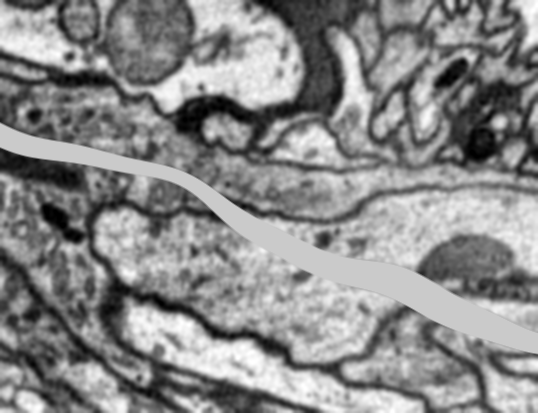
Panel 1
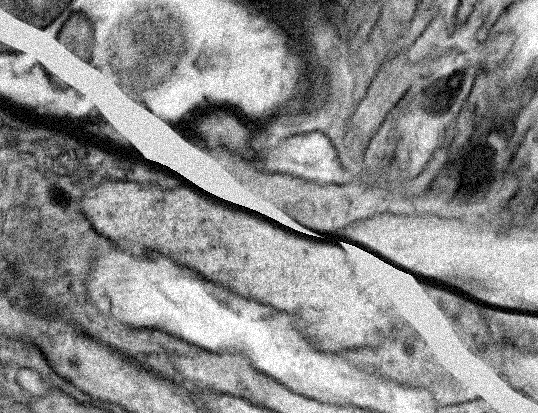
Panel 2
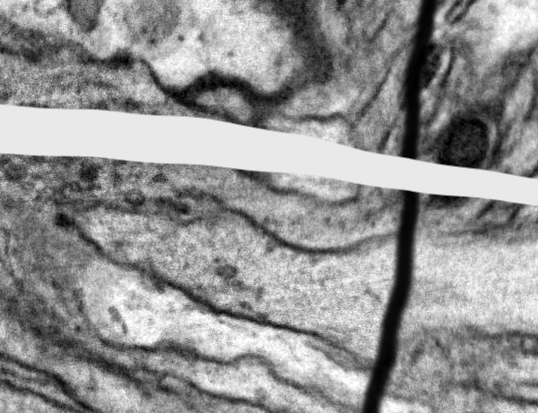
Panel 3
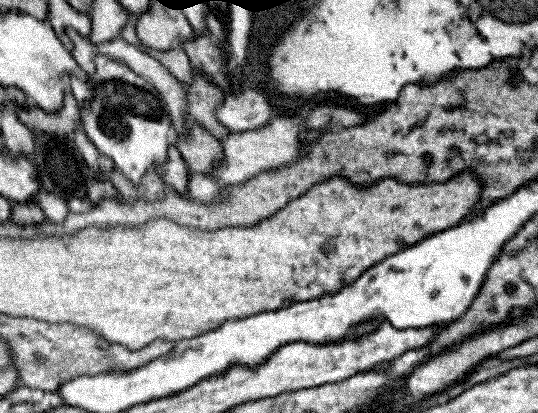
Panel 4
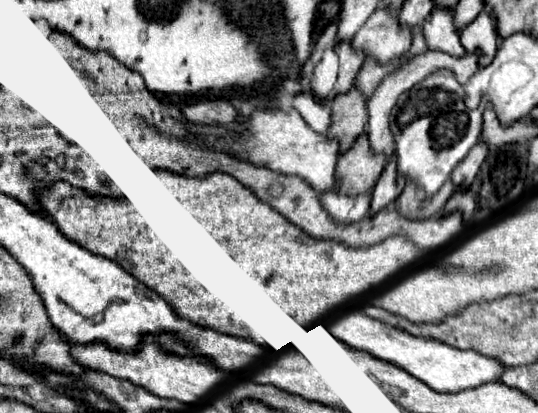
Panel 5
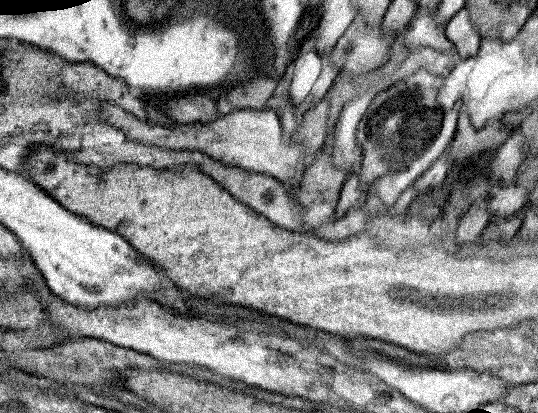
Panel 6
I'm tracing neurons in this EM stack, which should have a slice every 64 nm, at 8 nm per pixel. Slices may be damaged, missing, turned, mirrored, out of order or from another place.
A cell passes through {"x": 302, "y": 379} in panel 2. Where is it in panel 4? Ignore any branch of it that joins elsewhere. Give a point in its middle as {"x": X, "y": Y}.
{"x": 433, "y": 282}

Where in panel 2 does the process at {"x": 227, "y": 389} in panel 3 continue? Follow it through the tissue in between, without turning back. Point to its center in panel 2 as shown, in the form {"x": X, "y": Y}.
{"x": 231, "y": 375}

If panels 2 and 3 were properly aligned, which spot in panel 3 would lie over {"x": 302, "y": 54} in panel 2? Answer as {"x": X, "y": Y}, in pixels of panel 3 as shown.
{"x": 314, "y": 37}

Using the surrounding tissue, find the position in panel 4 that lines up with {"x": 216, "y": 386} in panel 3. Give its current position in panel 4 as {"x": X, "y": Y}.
{"x": 333, "y": 374}

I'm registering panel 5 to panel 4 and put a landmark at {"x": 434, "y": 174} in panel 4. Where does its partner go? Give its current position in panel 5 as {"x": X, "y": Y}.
{"x": 100, "y": 197}

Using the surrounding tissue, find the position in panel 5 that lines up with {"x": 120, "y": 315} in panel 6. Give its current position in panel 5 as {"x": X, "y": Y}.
{"x": 117, "y": 345}

